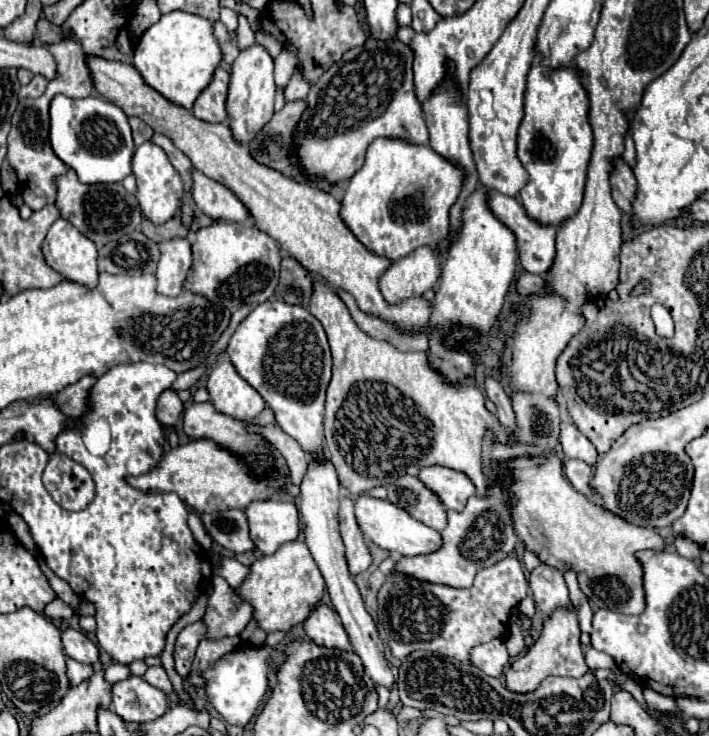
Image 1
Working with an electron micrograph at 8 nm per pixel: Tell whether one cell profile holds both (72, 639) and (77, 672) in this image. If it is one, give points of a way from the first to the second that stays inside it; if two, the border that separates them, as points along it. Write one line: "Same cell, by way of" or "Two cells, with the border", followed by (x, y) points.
Two cells, with the border (68, 657), (72, 658), (73, 660), (77, 660), (77, 662), (92, 665)

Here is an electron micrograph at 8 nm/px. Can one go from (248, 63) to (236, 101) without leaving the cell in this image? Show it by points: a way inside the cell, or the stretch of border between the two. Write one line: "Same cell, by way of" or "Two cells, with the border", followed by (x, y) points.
Same cell, by way of (241, 89)

